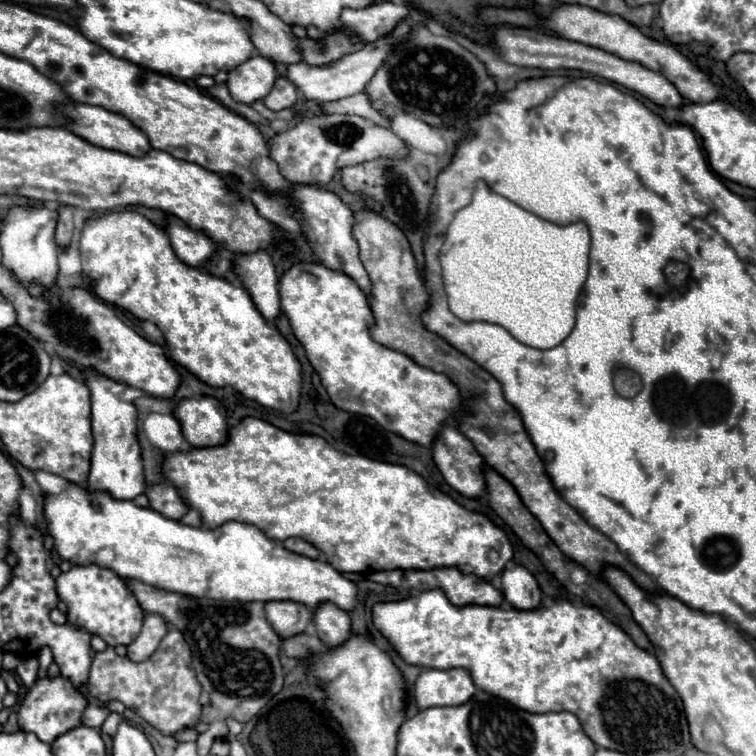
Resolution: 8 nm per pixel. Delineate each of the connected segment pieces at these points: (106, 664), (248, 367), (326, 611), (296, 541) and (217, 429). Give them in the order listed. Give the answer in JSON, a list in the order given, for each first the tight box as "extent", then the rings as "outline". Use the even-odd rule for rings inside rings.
[{"extent":[89,628,199,736],"outline":[[[171,628],[161,640],[153,656],[141,664],[131,662],[127,656],[117,656],[113,648],[97,652],[89,672],[89,694],[101,702],[119,700],[139,718],[155,726],[159,732],[171,736],[173,732],[199,722],[199,682],[191,668],[191,652],[183,634],[177,628]]]},{"extent":[77,210,301,412],"outline":[[[133,210],[105,212],[85,220],[77,244],[83,260],[83,272],[93,284],[93,292],[103,302],[125,308],[139,320],[155,322],[165,334],[167,350],[173,362],[185,366],[205,384],[215,388],[231,386],[261,406],[281,412],[293,412],[297,408],[301,390],[301,364],[293,356],[291,346],[279,334],[279,330],[259,314],[243,286],[235,286],[223,278],[215,278],[209,272],[181,262],[171,248],[167,232]]]},{"extent":[313,602,351,648],"outline":[[[325,602],[315,610],[313,624],[315,624],[317,636],[329,648],[337,648],[351,638],[351,618],[349,618],[349,614],[339,610],[331,602]]]},{"extent":[283,538,319,558],"outline":[[[287,538],[283,542],[283,546],[291,552],[295,552],[295,554],[301,554],[301,556],[307,556],[307,558],[319,558],[319,550],[313,544],[301,540],[301,538]]]},{"extent":[175,396,229,448],"outline":[[[203,396],[201,400],[183,398],[175,410],[181,422],[183,436],[193,448],[221,446],[229,438],[229,426],[225,422],[225,408],[219,400]]]}]

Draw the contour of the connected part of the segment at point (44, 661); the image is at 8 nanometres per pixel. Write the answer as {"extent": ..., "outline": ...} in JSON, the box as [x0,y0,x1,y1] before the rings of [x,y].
{"extent":[37,646,53,676],"outline":[[[43,646],[43,648],[39,650],[37,658],[39,658],[39,664],[41,664],[41,668],[39,668],[39,676],[45,676],[45,674],[47,674],[47,668],[49,668],[49,664],[51,664],[51,660],[53,660],[53,656],[51,656],[51,650],[49,650],[47,646]]]}

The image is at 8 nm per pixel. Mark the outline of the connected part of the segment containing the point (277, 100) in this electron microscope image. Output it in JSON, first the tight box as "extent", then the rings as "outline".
{"extent":[263,76,299,110],"outline":[[[279,76],[275,80],[275,86],[273,90],[267,94],[267,98],[263,100],[267,108],[271,110],[283,110],[283,108],[289,108],[297,102],[299,94],[297,94],[297,88],[285,78],[285,76]]]}

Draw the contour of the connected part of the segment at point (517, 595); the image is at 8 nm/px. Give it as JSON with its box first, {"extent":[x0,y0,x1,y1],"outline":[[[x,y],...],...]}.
{"extent":[501,566,543,610],"outline":[[[515,566],[513,570],[503,570],[501,580],[505,602],[511,604],[513,608],[535,610],[543,606],[543,594],[539,590],[539,584],[527,568]]]}

